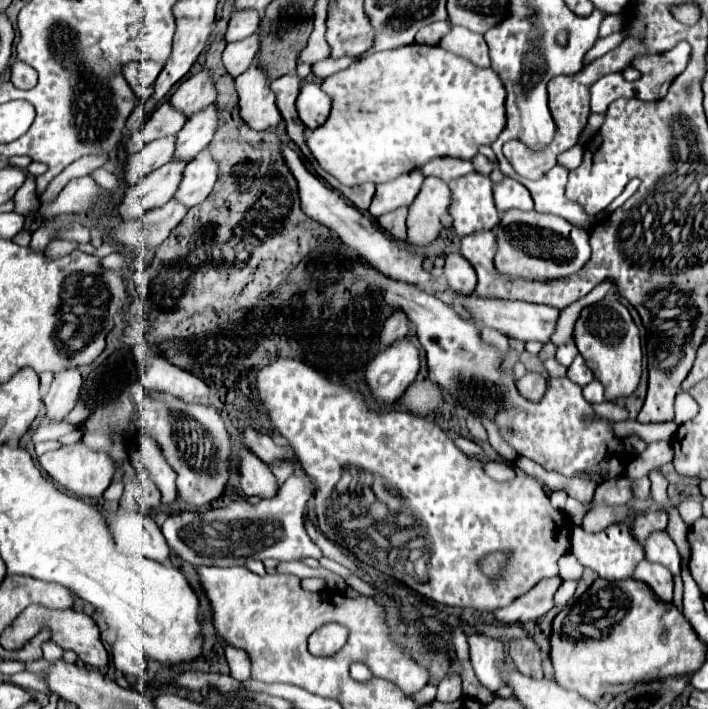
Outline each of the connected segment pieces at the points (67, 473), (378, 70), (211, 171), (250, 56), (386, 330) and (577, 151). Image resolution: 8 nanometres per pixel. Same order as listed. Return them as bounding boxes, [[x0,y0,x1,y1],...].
[[39,441,115,499],[307,43,505,187],[173,149,217,209],[223,35,259,75],[379,311,409,347],[557,145,583,171]]

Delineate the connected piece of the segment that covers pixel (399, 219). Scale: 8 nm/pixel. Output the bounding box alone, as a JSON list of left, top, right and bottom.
[377,207,407,241]

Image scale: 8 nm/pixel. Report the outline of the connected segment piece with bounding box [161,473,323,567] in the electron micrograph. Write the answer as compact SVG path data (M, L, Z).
M295 473L279 489L273 499L251 505L247 501L235 501L221 509L211 511L181 511L165 519L161 531L181 559L195 567L215 565L231 567L245 565L249 559L275 559L275 561L303 561L305 557L321 559L321 549L309 539L303 527L303 513L307 501L315 495L315 483L309 475Z

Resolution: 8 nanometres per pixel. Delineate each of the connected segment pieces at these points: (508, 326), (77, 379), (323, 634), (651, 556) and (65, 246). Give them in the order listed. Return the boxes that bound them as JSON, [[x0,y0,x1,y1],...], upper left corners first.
[[455,293,559,343],[41,367,81,423],[309,623,349,655],[645,531,681,575],[45,241,77,259]]

